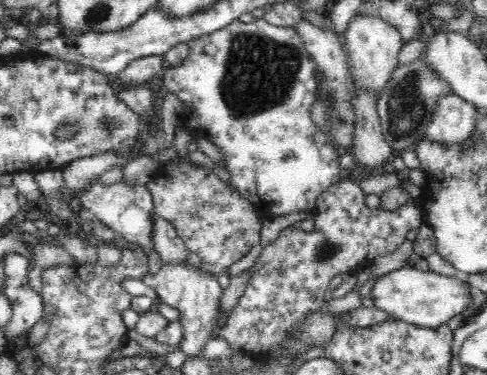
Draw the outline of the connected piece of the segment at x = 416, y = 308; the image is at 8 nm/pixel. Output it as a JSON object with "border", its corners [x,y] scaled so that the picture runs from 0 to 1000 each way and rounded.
{"border":[[[828,712],[784,733],[766,760],[762,781],[768,816],[793,829],[803,845],[856,872],[895,875],[947,835],[967,808],[965,773],[965,760],[936,736],[918,739],[885,720]]]}

